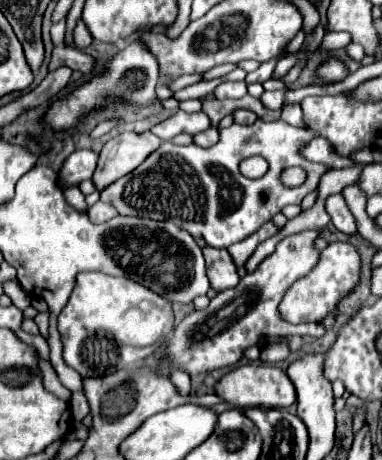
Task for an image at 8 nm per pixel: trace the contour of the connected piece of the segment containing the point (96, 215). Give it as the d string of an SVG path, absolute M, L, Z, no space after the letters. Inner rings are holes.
M98 201L96 205L88 207L88 217L92 219L92 223L104 223L104 221L116 217L116 215L118 215L118 211L116 211L110 203L102 203L102 201Z

